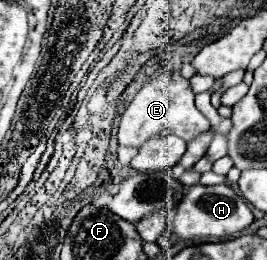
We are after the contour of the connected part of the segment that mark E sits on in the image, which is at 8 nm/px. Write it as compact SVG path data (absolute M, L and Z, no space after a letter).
M180 70L162 72L150 78L134 96L130 106L126 106L120 128L118 128L118 144L120 146L142 146L154 134L170 134L182 138L184 142L192 142L200 134L210 130L210 122L194 104L194 90L190 82L180 74Z

